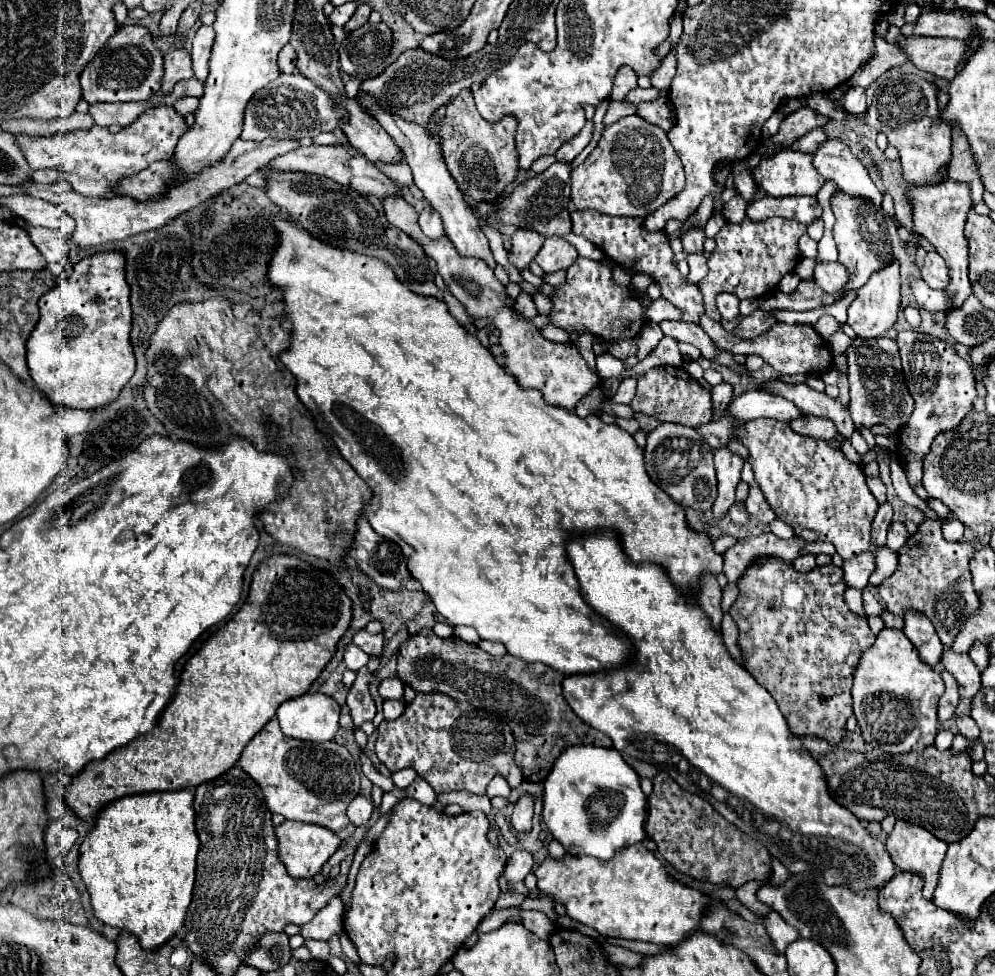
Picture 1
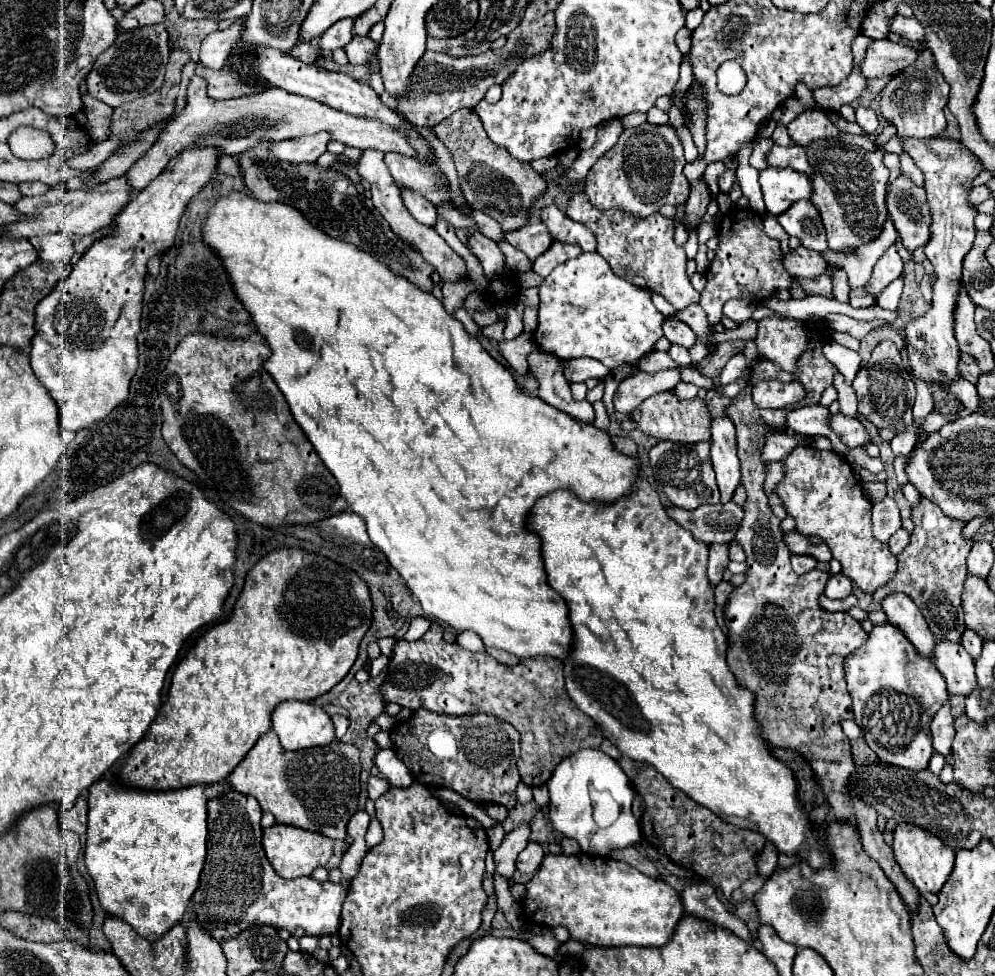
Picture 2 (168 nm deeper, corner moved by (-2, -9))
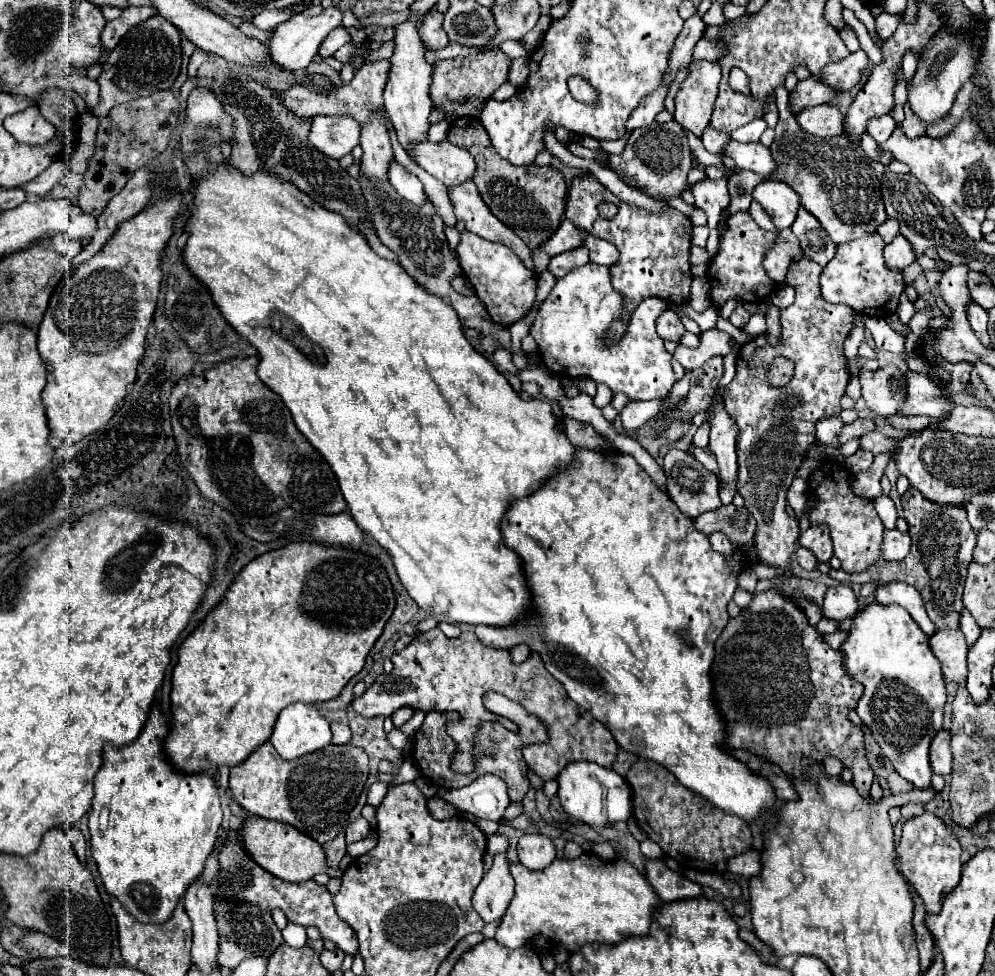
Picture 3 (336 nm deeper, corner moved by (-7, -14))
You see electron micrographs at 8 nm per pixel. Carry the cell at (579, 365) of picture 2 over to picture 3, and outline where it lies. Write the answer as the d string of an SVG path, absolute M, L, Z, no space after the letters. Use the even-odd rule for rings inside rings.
M597 384L597 396L593 398L595 402L595 406L597 408L603 408L603 406L607 406L609 402L611 402L611 398L613 398L613 392L609 390L609 386L605 386L605 384Z

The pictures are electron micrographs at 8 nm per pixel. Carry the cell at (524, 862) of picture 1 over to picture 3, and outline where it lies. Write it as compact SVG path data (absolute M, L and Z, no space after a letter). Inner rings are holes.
M523 834L517 844L519 862L537 872L555 860L555 844L543 834Z

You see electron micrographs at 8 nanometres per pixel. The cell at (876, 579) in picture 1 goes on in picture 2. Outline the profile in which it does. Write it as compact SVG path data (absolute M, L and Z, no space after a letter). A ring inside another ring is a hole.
M798 447L784 459L784 465L784 483L780 483L776 493L784 499L788 515L796 519L796 529L804 535L820 535L834 553L834 559L842 563L844 575L862 591L874 593L876 587L888 583L897 571L897 558L886 543L872 535L872 501L866 499L850 463L834 451Z

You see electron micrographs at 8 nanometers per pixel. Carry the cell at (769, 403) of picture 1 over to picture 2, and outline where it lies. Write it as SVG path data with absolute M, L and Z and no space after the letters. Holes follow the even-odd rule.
M814 405L814 407L800 407L794 409L792 413L788 413L788 429L792 429L798 435L824 435L830 439L833 449L841 456L846 456L849 448L844 445L840 438L830 429L828 423L828 407L822 405Z

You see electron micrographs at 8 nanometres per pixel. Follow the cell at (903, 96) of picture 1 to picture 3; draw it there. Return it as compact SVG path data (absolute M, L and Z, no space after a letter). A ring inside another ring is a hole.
M941 28L933 36L933 40L929 40L925 50L921 52L917 72L911 80L909 90L907 90L909 106L911 106L913 114L919 120L923 120L925 124L933 124L933 122L943 120L945 114L951 110L961 86L973 76L975 60L977 60L975 42L971 42L969 38L963 38L963 36L951 36L945 28Z

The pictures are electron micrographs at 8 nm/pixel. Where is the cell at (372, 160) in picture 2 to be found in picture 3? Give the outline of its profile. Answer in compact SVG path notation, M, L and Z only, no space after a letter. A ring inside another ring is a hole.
M373 116L363 128L361 128L361 172L369 176L371 180L389 182L389 164L393 162L393 150L387 136L387 130L383 126L381 116Z

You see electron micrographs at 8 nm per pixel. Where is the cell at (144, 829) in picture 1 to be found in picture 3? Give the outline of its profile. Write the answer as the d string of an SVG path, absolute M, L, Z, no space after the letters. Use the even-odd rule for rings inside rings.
M153 708L143 732L129 746L105 746L103 766L95 776L95 798L89 812L91 854L97 862L107 894L115 896L125 910L139 922L163 924L181 902L185 888L197 880L205 868L207 858L215 850L217 832L221 824L221 806L217 784L207 774L183 776L177 774L163 756L163 738L167 724L157 708Z

